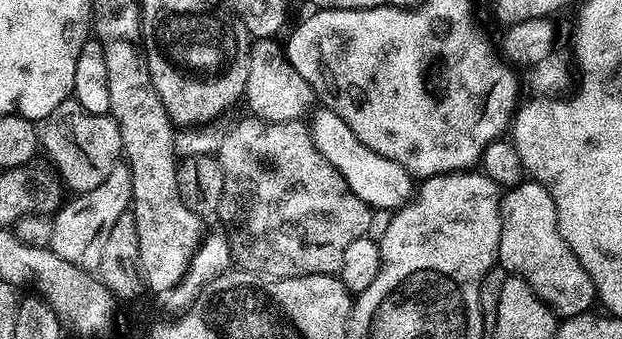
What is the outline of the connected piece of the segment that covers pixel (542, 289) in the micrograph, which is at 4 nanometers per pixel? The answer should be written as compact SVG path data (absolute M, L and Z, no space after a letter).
M525 179L500 198L499 268L520 277L561 318L577 317L597 304L596 288L558 231L554 199L544 185Z

